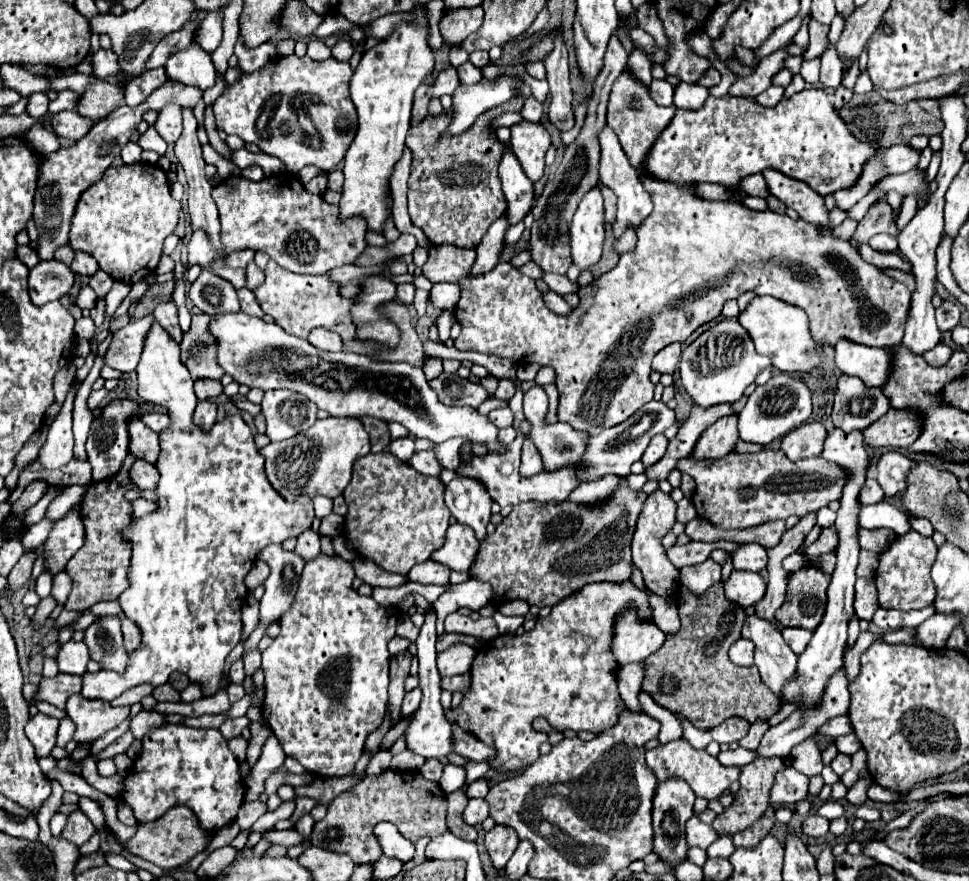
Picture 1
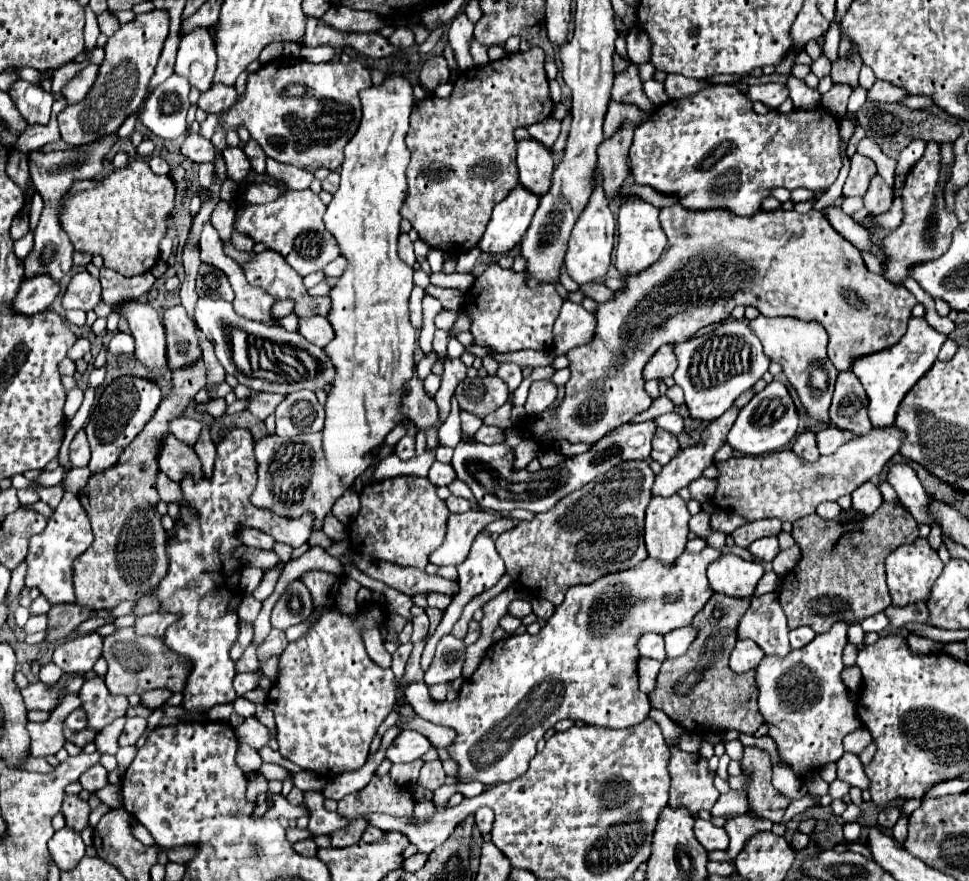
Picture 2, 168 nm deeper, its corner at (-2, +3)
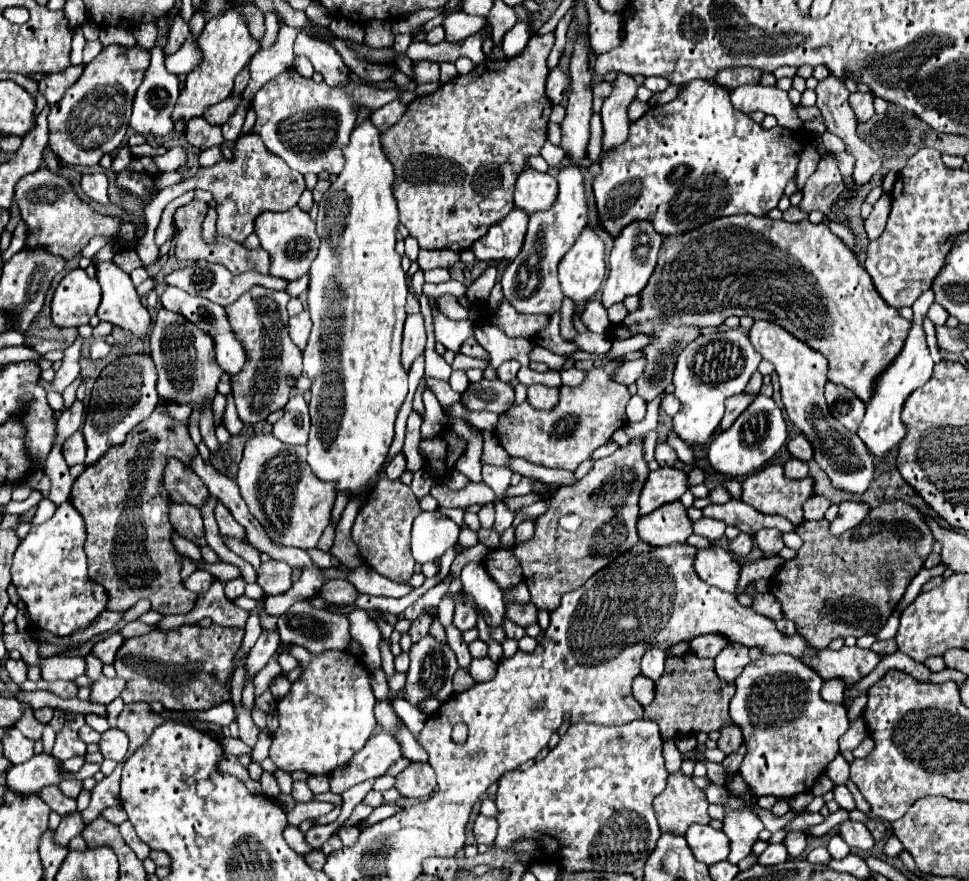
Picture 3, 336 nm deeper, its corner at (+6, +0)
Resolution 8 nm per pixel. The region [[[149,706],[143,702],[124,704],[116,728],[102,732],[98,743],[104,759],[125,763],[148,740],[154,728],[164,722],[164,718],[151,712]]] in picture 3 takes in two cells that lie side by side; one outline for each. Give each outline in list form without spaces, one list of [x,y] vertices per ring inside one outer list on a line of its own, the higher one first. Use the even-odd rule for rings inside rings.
[[[143,702],[124,704],[118,716],[116,728],[124,731],[129,739],[128,754],[123,759],[123,763],[144,744],[144,741],[148,740],[154,728],[164,722],[164,718],[161,718],[160,714],[151,712],[149,706]]]
[[[112,727],[102,732],[98,746],[104,759],[111,759],[118,763],[123,761],[126,754],[128,754],[129,739],[124,731]]]

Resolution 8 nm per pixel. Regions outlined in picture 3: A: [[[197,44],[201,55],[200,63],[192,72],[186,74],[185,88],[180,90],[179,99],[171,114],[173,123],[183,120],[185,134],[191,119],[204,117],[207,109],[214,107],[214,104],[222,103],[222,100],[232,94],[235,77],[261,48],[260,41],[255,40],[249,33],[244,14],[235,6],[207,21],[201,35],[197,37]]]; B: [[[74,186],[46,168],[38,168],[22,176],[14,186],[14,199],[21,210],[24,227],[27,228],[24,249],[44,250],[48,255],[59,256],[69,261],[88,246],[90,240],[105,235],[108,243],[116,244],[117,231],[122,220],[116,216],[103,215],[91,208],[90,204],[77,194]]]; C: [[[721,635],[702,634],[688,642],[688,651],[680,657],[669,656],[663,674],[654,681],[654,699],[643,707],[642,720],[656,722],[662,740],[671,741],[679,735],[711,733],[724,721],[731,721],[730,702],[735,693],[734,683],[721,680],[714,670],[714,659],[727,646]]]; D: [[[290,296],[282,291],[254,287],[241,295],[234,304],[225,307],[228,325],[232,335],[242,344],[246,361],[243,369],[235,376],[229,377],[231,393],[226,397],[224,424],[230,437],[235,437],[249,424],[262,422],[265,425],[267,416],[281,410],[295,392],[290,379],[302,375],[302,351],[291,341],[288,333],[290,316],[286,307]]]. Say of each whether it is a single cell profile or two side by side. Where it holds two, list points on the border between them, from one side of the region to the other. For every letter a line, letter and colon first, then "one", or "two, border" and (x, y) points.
A: one
B: one
C: two, border (687, 652), (696, 654), (700, 658), (713, 659)
D: two, border (231, 393), (236, 414), (245, 427)

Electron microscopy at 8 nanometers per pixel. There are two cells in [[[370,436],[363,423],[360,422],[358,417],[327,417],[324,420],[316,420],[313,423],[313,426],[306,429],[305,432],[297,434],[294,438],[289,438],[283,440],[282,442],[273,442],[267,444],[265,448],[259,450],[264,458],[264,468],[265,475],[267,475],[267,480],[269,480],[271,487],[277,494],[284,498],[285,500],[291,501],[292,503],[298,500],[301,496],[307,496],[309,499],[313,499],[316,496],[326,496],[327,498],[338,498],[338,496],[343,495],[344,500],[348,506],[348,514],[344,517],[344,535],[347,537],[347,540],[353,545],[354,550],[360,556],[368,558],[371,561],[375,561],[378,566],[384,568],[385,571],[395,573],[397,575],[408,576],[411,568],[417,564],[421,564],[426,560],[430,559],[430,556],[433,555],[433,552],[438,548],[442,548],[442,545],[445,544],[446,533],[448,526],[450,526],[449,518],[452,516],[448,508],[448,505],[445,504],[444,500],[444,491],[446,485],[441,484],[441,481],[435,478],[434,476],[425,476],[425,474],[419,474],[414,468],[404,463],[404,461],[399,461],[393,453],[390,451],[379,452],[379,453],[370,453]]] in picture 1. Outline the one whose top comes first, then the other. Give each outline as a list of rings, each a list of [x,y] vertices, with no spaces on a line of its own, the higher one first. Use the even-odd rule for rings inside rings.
[[[327,417],[294,438],[267,444],[259,450],[264,458],[265,475],[277,494],[292,503],[301,496],[338,498],[351,482],[359,458],[370,454],[370,436],[358,417]]]
[[[390,451],[366,454],[357,460],[351,482],[343,493],[348,506],[348,514],[344,517],[344,535],[358,555],[375,561],[385,571],[408,576],[413,566],[429,560],[433,552],[445,544],[452,516],[445,504],[445,488],[446,485],[441,484],[437,477],[419,474]]]

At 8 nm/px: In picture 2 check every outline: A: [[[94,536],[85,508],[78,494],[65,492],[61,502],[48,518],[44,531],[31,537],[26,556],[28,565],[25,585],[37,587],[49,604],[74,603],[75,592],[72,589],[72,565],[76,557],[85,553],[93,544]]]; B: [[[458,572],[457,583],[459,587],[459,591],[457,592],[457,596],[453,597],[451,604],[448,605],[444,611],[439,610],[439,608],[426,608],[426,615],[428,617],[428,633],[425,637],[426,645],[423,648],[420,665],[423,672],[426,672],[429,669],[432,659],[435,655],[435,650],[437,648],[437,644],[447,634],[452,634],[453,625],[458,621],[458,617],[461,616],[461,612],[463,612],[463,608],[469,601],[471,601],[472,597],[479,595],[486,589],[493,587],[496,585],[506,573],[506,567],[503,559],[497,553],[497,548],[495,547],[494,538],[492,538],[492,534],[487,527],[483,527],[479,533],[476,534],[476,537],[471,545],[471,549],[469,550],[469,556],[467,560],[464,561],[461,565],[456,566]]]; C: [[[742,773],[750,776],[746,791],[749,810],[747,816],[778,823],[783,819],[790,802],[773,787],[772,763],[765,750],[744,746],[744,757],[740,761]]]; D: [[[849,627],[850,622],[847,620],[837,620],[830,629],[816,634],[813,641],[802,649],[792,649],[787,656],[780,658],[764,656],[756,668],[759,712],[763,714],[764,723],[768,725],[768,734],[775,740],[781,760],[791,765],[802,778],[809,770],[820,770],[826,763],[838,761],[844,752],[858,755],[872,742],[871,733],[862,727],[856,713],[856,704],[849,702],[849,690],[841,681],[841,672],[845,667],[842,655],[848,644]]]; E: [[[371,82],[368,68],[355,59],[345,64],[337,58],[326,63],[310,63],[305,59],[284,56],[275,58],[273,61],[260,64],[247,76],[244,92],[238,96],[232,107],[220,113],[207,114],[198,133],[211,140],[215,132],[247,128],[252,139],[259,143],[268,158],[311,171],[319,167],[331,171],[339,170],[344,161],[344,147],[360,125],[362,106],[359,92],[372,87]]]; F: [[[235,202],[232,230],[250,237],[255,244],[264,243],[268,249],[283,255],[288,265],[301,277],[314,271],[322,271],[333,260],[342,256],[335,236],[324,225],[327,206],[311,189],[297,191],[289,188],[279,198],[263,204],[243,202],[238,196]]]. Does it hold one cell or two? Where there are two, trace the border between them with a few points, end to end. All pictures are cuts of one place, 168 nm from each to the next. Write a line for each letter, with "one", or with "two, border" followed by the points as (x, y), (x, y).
A: one
B: two, border (444, 611), (437, 625), (428, 639)
C: one
D: two, border (861, 726), (859, 725), (851, 730), (842, 739), (841, 743), (844, 751)
E: one
F: one

